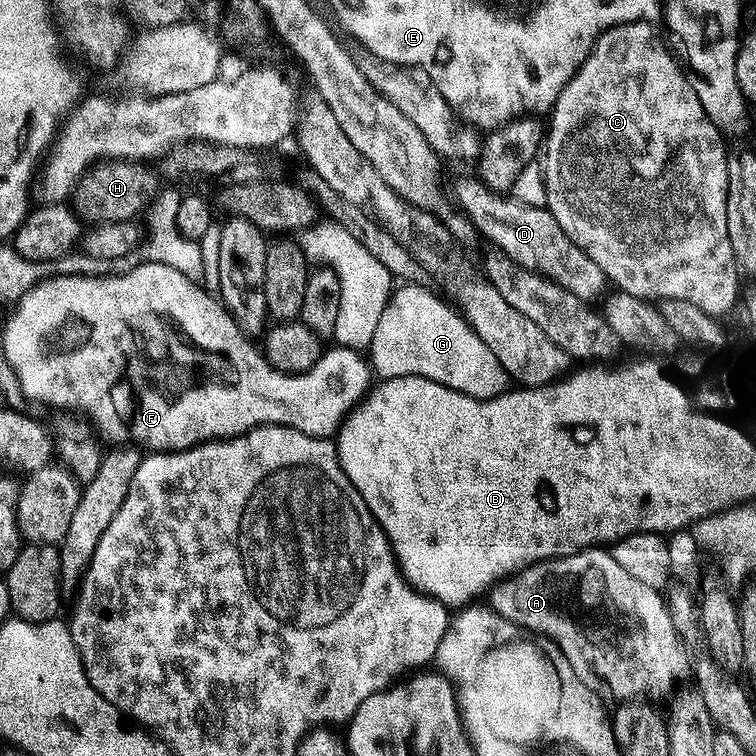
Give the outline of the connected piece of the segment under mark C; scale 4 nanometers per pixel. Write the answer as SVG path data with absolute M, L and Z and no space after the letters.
M647 22L618 24L615 28L603 32L596 39L596 44L592 47L591 54L584 60L584 65L570 78L570 82L562 90L562 94L558 94L556 105L550 109L552 124L550 120L546 128L546 147L542 152L542 160L544 156L544 196L548 199L546 207L558 222L558 226L562 226L564 233L600 267L601 272L611 283L612 280L616 283L613 285L619 291L629 292L648 302L651 300L653 302L685 300L698 306L708 316L720 318L723 312L730 311L735 304L737 307L738 293L742 288L734 250L730 246L730 238L726 230L728 170L723 159L714 161L709 166L708 172L692 172L692 168L688 164L710 155L712 148L719 146L722 136L702 110L702 102L698 102L698 94L694 94L694 90L688 87L677 61L668 60L669 53L666 51L665 41L661 37L660 41L652 32L655 32L653 25Z

